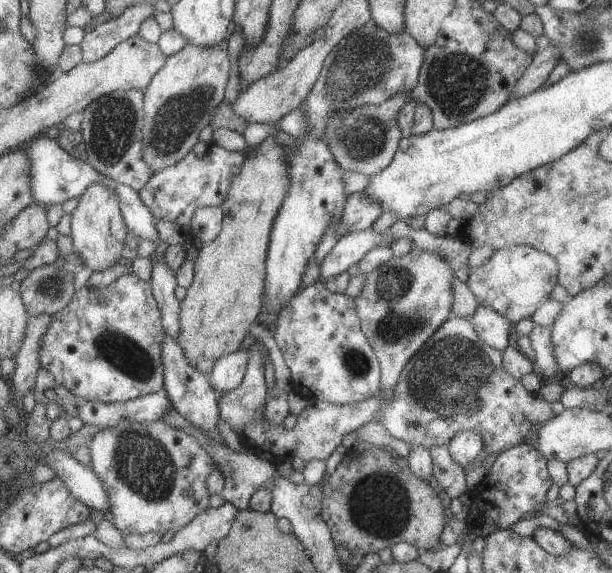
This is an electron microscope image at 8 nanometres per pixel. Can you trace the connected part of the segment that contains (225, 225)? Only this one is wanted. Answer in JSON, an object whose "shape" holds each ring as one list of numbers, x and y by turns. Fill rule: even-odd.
{"shape":[[267,137,252,151,244,151,243,164,231,179,226,197,221,203,222,223,217,237,203,245,194,262,194,277,186,290,185,299,180,302,180,333,176,338,187,362,205,374,211,372,214,362,220,357,237,351,246,337,251,323,262,309,262,294,266,277,265,261,269,235,273,221,280,211,290,185,286,151]]}

